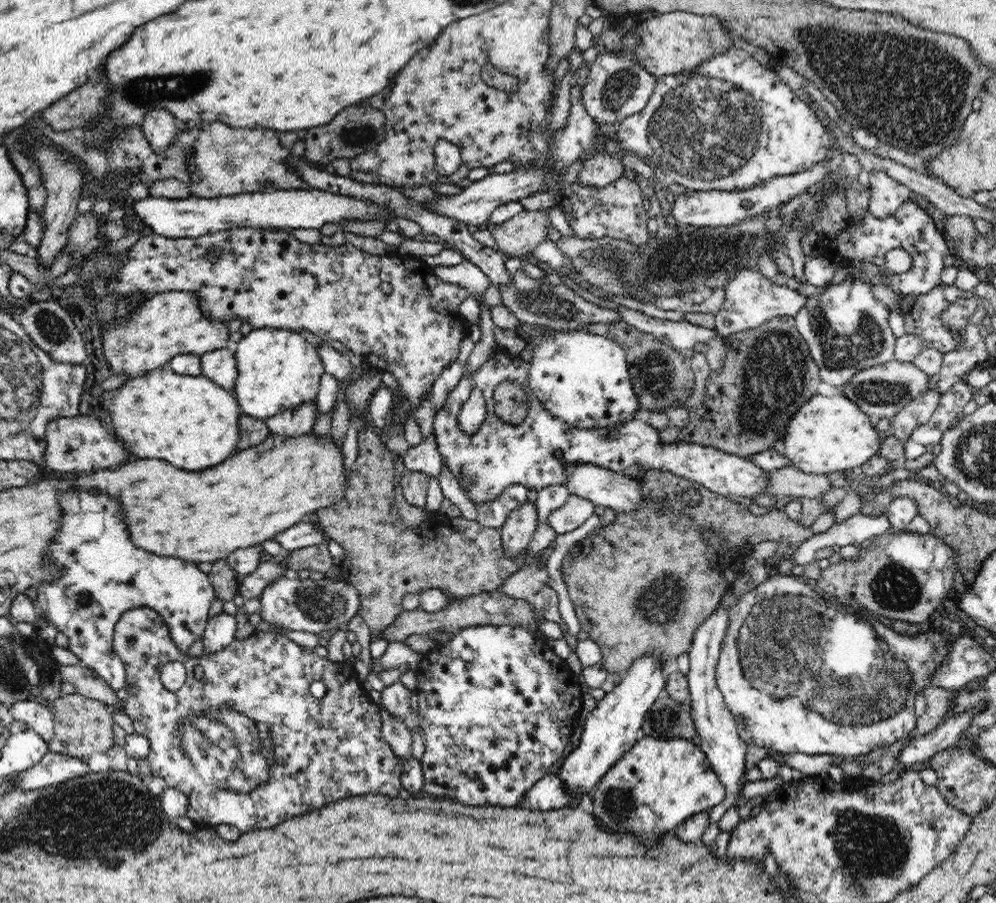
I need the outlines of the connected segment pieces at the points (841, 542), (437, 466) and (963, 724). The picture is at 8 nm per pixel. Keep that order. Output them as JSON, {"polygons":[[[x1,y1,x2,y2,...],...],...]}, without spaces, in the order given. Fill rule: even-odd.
{"polygons":[[[860,513,852,515,844,522,835,522,825,532,816,533,799,547,795,547,793,554,788,555,789,562,784,562,781,566,788,568,795,564,808,565,822,548,867,544,872,538,888,533,888,530,889,522,885,516,872,518]],[[430,434,420,444,409,447,403,456,403,464,408,470,419,471,430,479,439,480,443,474,443,460,436,448,433,436,434,434]],[[965,713,942,722,924,737,913,740,909,746,896,754,895,762,904,764,908,769,914,764,930,761,937,753,960,744,961,732,972,724,976,713]]]}

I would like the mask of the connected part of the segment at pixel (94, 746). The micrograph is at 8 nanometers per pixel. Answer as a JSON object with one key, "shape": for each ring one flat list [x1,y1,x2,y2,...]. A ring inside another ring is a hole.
{"shape":[[73,693,64,695,63,698,53,702,52,706,55,738,49,745,49,751,81,760,88,759,94,753,106,753,115,746,112,729,116,719,102,702]]}

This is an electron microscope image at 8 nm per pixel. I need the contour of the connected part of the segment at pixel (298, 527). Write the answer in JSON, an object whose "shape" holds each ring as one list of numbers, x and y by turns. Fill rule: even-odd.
{"shape":[[300,520,283,531,277,532,272,539,280,544,282,550,291,551,318,544,324,535,322,532,323,529,318,529,307,520]]}

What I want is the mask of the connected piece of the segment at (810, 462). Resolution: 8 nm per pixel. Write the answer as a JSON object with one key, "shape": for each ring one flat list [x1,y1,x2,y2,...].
{"shape":[[816,393,787,420,783,433,770,450,776,450,789,465,806,474,841,473,864,464,879,451,880,439,873,429,874,422,851,400,842,395,823,396]]}

